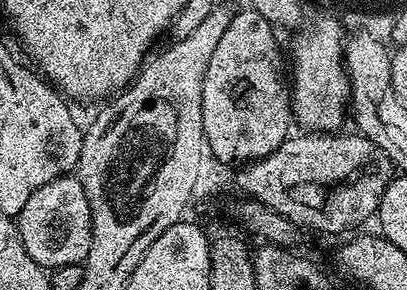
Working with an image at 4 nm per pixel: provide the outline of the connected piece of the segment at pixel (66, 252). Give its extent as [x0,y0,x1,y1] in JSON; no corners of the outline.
[16,174,92,270]

